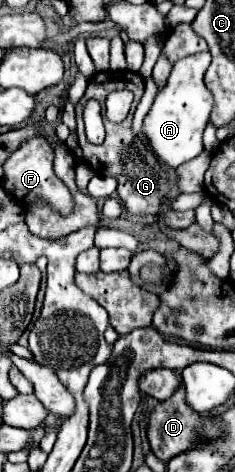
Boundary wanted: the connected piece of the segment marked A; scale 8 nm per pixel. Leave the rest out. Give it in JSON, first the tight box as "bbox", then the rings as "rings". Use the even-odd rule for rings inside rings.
{"bbox":[143,53,213,169],"rings":[[[211,53],[189,55],[173,65],[167,85],[157,93],[151,111],[143,119],[143,135],[147,145],[161,163],[177,169],[181,163],[195,159],[203,151],[203,129],[209,121],[213,97],[203,83],[203,75],[211,63]]]}

